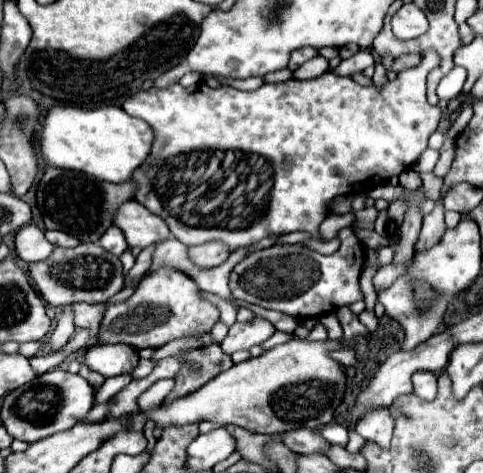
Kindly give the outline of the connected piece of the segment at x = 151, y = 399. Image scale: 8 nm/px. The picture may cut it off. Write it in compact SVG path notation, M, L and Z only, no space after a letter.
M161 379L161 381L155 381L147 391L143 391L143 393L137 397L139 409L147 411L147 407L155 407L155 405L163 403L163 399L165 399L167 393L171 391L171 387L173 387L173 379Z

